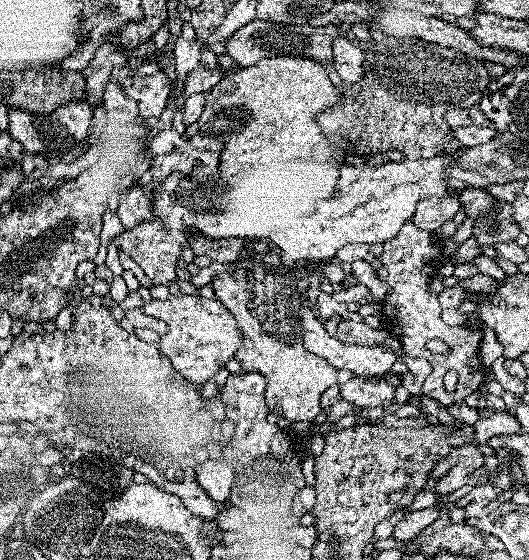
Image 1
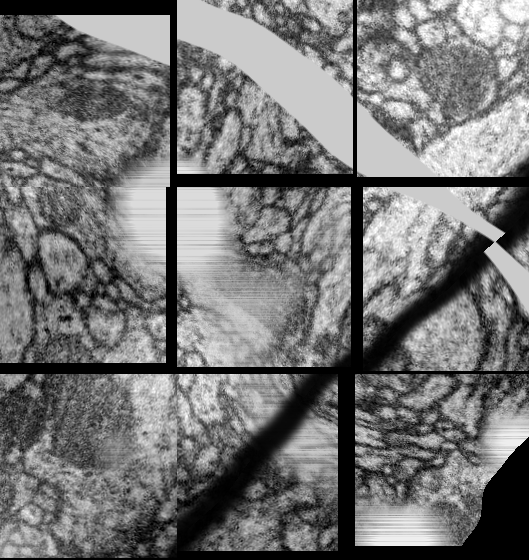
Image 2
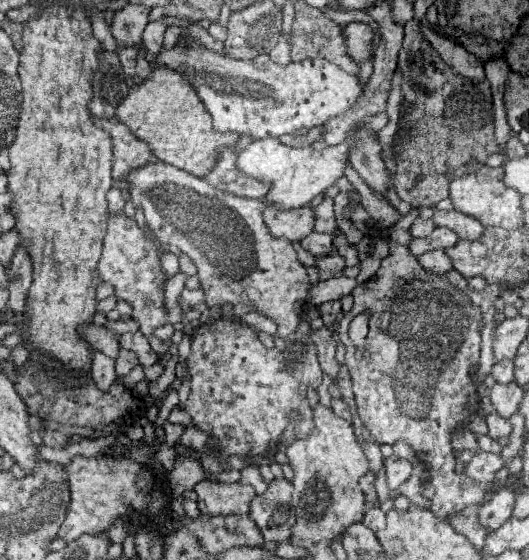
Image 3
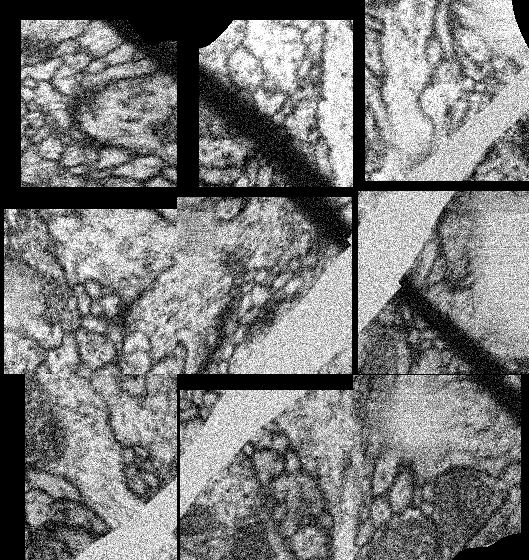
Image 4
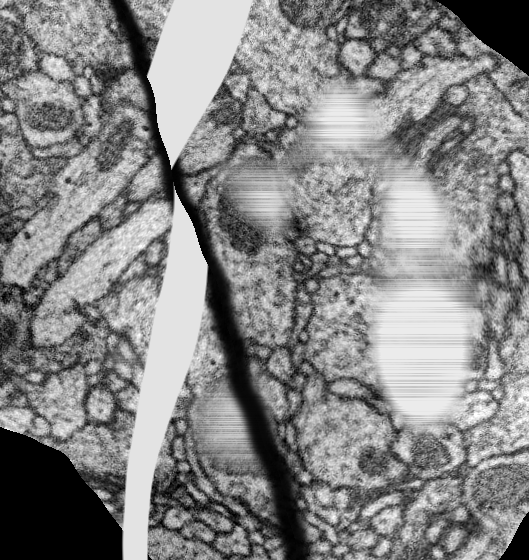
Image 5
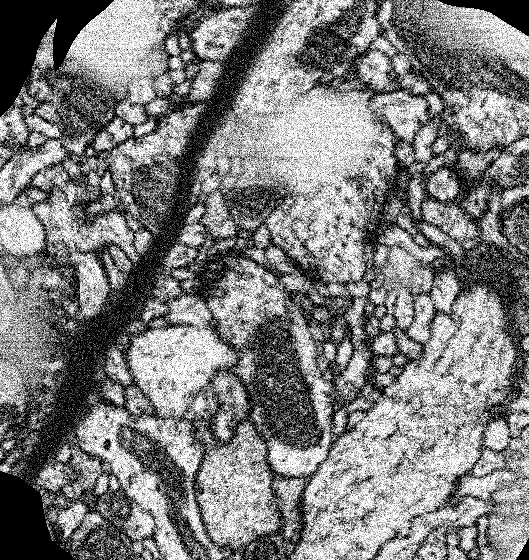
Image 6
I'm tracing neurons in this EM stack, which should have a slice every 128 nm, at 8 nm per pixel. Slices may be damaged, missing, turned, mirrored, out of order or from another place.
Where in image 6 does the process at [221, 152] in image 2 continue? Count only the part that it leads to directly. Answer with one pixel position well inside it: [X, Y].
[263, 322]

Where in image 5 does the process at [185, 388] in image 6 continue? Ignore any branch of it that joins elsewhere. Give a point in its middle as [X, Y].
[59, 316]

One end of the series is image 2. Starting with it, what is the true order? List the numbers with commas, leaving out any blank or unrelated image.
2, 1, 4, 5, 3, 6

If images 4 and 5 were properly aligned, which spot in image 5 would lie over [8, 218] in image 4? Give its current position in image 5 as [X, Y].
[370, 503]

